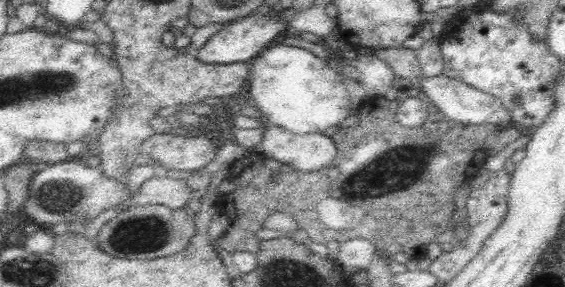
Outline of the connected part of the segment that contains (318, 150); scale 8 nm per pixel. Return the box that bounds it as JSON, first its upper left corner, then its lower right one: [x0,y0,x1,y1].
[253,125,337,172]

